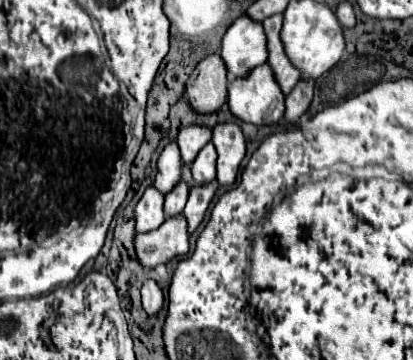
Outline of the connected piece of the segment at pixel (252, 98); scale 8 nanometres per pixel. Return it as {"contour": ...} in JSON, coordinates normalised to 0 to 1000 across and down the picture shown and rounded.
{"contour":[[[654,181],[605,192],[605,214],[571,214],[552,242],[557,308],[600,342],[668,342],[688,325],[692,264],[673,247]]]}

